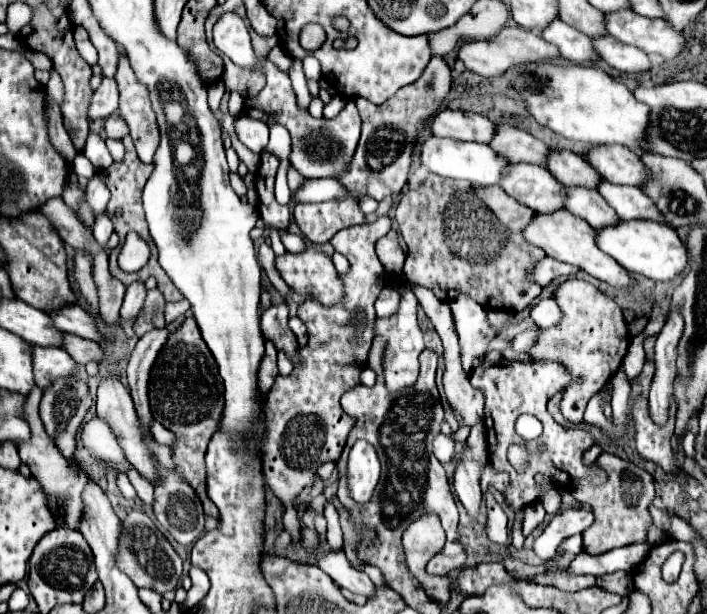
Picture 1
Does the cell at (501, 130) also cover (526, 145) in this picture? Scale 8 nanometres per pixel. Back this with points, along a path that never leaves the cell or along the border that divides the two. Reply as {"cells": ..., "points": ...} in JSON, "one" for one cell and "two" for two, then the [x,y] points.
{"cells":"one","points":[[516,135]]}

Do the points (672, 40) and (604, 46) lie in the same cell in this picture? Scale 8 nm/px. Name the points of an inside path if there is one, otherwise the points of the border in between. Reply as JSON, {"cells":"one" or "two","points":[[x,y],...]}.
{"cells":"two","points":[[605,34],[626,45],[641,49],[654,60]]}

